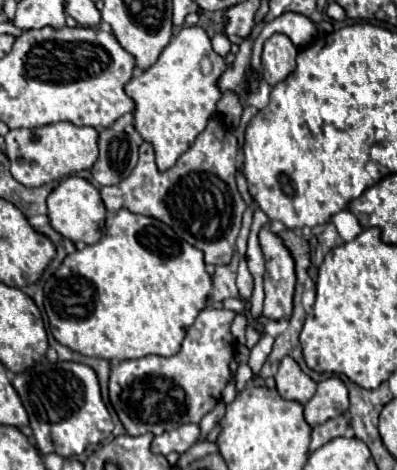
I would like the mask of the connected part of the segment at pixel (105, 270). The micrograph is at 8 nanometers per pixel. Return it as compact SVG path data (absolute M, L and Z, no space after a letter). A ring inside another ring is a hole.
M120 209L106 219L106 227L98 243L86 245L62 261L54 273L54 281L46 287L44 309L54 339L82 355L108 361L138 359L146 355L172 357L180 351L182 339L196 315L206 307L210 289L212 279L206 273L200 249L182 241L158 219Z

